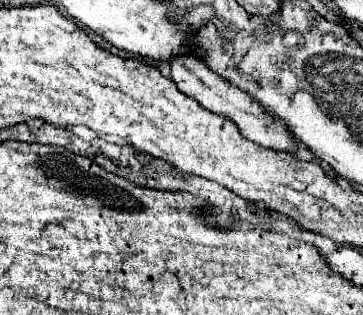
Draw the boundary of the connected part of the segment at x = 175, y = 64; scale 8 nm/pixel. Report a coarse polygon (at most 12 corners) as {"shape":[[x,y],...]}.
{"shape":[[200,59],[168,61],[170,79],[200,105],[234,121],[246,139],[296,149],[284,123]]}

